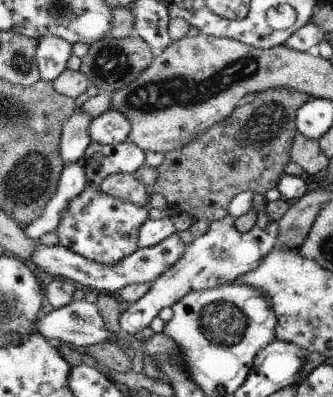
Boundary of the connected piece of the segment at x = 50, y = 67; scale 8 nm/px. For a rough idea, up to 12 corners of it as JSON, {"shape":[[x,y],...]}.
{"shape":[[54,35],[36,40],[41,78],[52,83],[73,54]]}

